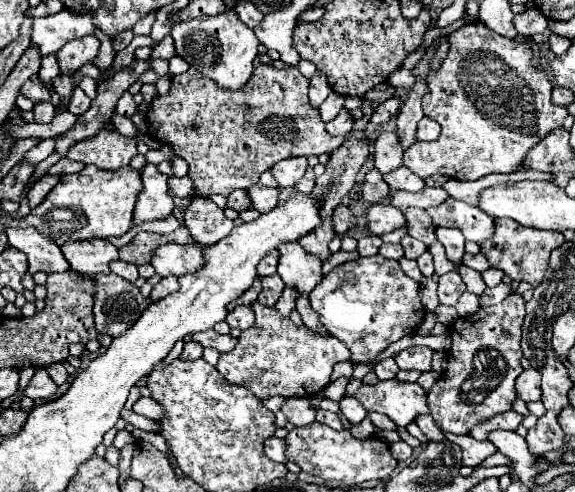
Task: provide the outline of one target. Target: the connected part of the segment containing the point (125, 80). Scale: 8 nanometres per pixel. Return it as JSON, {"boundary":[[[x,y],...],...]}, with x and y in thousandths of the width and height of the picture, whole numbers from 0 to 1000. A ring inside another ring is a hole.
{"boundary":[[[233,120],[226,136],[216,136],[195,161],[184,161],[181,169],[174,169],[157,222],[136,238],[136,246],[129,250],[129,258],[122,266],[94,278],[94,287],[97,287],[94,311],[101,311],[104,319],[115,319],[115,311],[125,295],[167,274],[170,266],[184,262],[188,254],[198,254],[195,238],[198,238],[202,205],[254,140],[261,140],[261,132],[254,124]]]}

